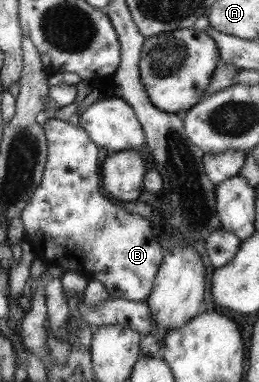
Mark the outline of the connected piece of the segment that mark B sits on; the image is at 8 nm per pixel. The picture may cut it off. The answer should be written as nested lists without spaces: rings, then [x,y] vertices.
[[[59,119],[45,120],[43,132],[48,153],[45,156],[44,172],[29,203],[19,214],[24,227],[24,240],[30,245],[35,257],[40,258],[55,274],[73,271],[88,281],[101,283],[109,298],[145,302],[153,288],[153,279],[164,254],[147,219],[111,204],[99,193],[101,174],[97,170],[97,145],[85,132],[70,125],[69,120]]]

